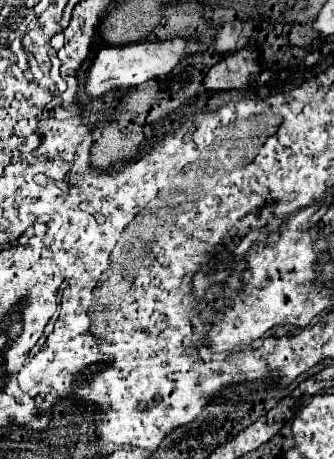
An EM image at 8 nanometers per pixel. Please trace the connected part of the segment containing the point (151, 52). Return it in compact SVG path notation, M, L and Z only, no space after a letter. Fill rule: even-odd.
M173 39L173 41L155 41L155 43L137 43L125 47L103 47L97 51L93 63L85 71L85 91L89 97L101 97L113 89L129 89L141 85L153 77L169 73L179 59L187 53L205 51L207 47L201 43L193 43L187 39Z

